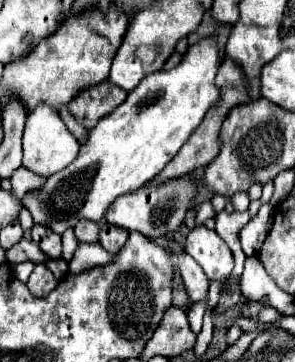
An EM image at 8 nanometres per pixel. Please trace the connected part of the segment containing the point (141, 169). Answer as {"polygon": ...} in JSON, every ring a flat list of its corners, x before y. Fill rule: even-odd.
{"polygon":[[206,38,192,46,174,70,160,70,144,78,114,112,100,118,98,126,88,130,86,140,80,142,76,162,24,194,24,208,32,214,34,224,48,226,56,234,64,234,64,230,82,218,102,224,108,206,118,196,138,190,152,176,160,174,200,126,220,96,220,90,214,86,218,68,218,48,212,38]]}

